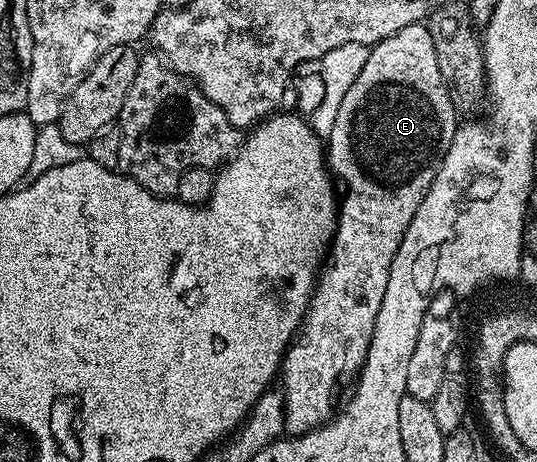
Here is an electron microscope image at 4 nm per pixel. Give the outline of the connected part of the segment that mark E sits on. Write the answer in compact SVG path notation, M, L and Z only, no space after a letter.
M422 22L409 25L405 29L393 33L393 37L385 37L380 43L374 44L368 50L365 69L361 69L361 74L357 77L357 81L353 81L353 85L349 85L349 93L345 93L345 101L341 101L341 109L337 109L337 121L333 121L333 133L325 143L325 159L329 164L329 170L332 176L341 184L341 187L341 182L343 182L344 191L342 187L341 202L337 207L337 222L333 236L333 246L330 248L330 251L332 250L331 268L327 272L325 272L326 270L322 272L321 278L318 280L313 292L313 298L309 304L310 314L306 316L305 322L298 332L297 341L292 342L291 346L288 347L281 364L281 383L283 379L283 387L281 386L283 394L283 429L288 436L298 437L304 435L307 431L315 430L316 427L323 426L337 410L335 398L338 397L339 390L347 382L348 386L358 376L359 370L362 369L363 362L367 356L367 350L371 344L371 338L375 332L375 318L377 317L377 312L381 310L381 300L385 298L385 287L389 285L389 269L393 265L393 257L397 257L397 249L401 245L405 229L409 229L409 225L413 221L413 217L417 213L417 209L421 205L425 193L429 193L429 189L437 177L437 169L441 165L441 161L453 141L453 133L456 126L457 112L455 106L451 104L447 87L443 83L441 69L437 69L437 49L433 49L433 37L429 33L427 26Z

